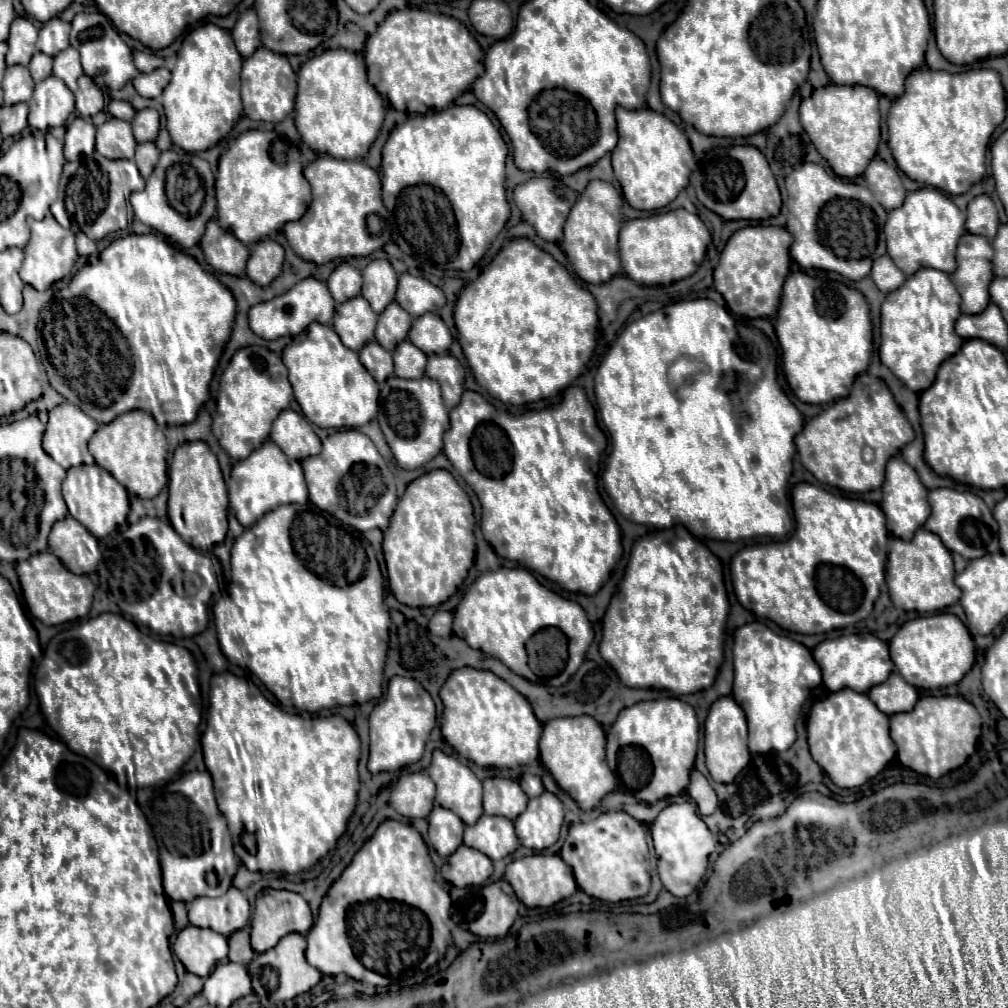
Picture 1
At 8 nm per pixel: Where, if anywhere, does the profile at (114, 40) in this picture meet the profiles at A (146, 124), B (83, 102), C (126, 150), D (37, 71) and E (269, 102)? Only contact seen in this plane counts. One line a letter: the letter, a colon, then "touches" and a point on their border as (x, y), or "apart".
A: apart
B: touches (95, 81)
C: apart
D: apart
E: apart

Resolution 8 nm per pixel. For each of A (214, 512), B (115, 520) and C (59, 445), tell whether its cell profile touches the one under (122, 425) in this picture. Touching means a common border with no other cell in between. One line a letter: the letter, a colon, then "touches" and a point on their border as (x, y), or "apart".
A: touches (167, 472)
B: touches (113, 477)
C: touches (87, 444)

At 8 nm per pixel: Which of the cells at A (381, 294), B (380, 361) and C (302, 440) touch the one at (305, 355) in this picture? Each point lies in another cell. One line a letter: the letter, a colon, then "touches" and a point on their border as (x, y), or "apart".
A: apart
B: touches (365, 368)
C: touches (304, 416)

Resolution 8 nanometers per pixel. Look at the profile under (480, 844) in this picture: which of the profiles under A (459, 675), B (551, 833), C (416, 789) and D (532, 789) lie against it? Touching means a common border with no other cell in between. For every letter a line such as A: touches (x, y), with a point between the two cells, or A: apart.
A: apart
B: touches (515, 831)
C: apart
D: apart

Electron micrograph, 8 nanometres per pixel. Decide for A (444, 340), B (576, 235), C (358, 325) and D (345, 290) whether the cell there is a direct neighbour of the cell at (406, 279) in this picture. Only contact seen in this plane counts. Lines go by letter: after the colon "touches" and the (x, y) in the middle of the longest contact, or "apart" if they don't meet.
A: touches (425, 313)
B: apart
C: apart
D: apart

